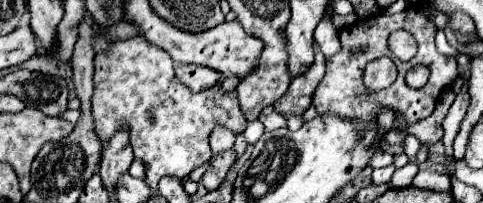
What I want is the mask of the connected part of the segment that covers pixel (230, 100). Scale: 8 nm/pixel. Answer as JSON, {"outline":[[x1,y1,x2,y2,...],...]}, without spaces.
{"outline":[[134,37,126,41,110,43,110,51,96,53,94,59,94,95,92,95,92,117,94,117,94,133,102,145,112,139,112,135,120,129,130,131,130,145,134,149,134,157,146,163,146,183,156,187,160,177,188,177,192,169,206,163,210,159,208,137,214,127,228,127,232,133,242,133,246,129,246,117,240,111,236,91,224,91,222,85,214,85,202,93,192,93,184,87,174,75,174,63,160,51,160,47,152,47,146,39]]}

